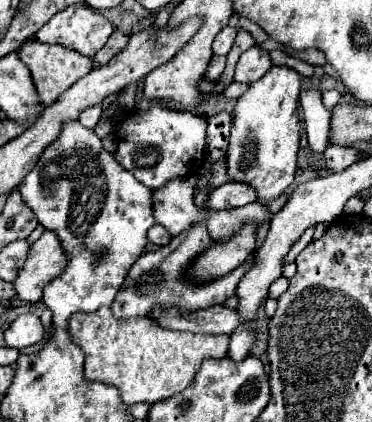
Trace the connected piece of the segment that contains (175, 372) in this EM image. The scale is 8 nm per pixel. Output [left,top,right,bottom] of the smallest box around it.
[68,307,228,405]

